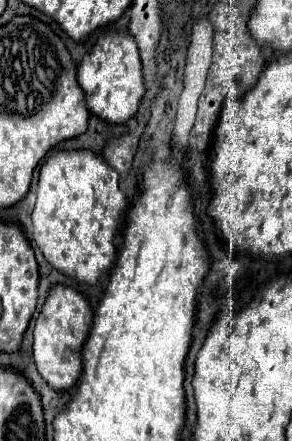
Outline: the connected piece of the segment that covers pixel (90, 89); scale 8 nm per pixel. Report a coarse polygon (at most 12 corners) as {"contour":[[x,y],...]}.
{"contour":[[107,31],[77,67],[89,111],[133,117],[145,93],[131,33]]}

